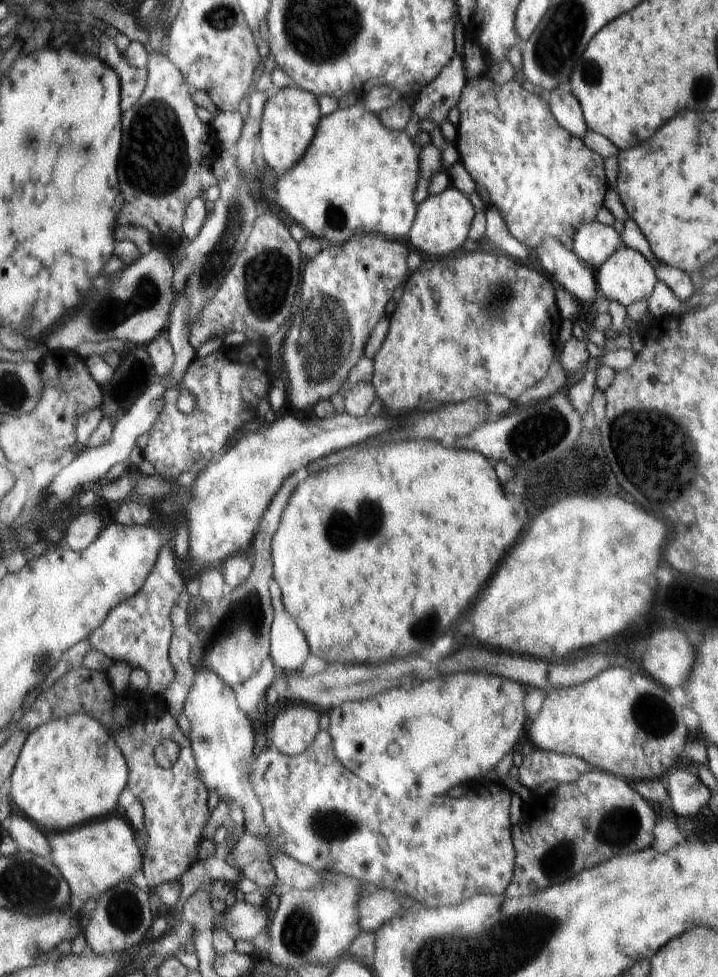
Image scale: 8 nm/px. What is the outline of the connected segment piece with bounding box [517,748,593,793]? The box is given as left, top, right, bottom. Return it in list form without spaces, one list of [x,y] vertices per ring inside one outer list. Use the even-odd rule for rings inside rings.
[[[536,748],[531,755],[523,757],[523,762],[518,767],[517,781],[533,793],[536,787],[548,779],[559,783],[574,782],[592,769],[593,766],[590,766],[587,760],[577,756],[561,755]]]

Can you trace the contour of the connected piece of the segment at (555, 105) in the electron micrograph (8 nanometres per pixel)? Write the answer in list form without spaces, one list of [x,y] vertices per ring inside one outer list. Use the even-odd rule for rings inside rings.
[[[561,86],[552,90],[548,104],[554,118],[566,132],[570,132],[572,136],[580,139],[586,136],[584,132],[588,132],[588,127],[582,109],[568,86]]]

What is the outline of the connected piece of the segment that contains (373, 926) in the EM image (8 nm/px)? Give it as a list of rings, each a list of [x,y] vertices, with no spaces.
[[[371,887],[358,902],[358,922],[362,931],[375,933],[378,928],[390,922],[401,913],[404,896],[391,890]]]

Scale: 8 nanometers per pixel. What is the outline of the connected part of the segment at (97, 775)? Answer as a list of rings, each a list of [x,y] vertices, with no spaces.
[[[76,713],[48,719],[40,728],[30,732],[10,779],[10,797],[24,813],[24,818],[49,833],[52,830],[68,831],[80,826],[90,816],[112,812],[118,804],[118,794],[125,791],[129,768],[124,754],[118,749],[110,730],[102,726],[102,721],[88,713]]]

